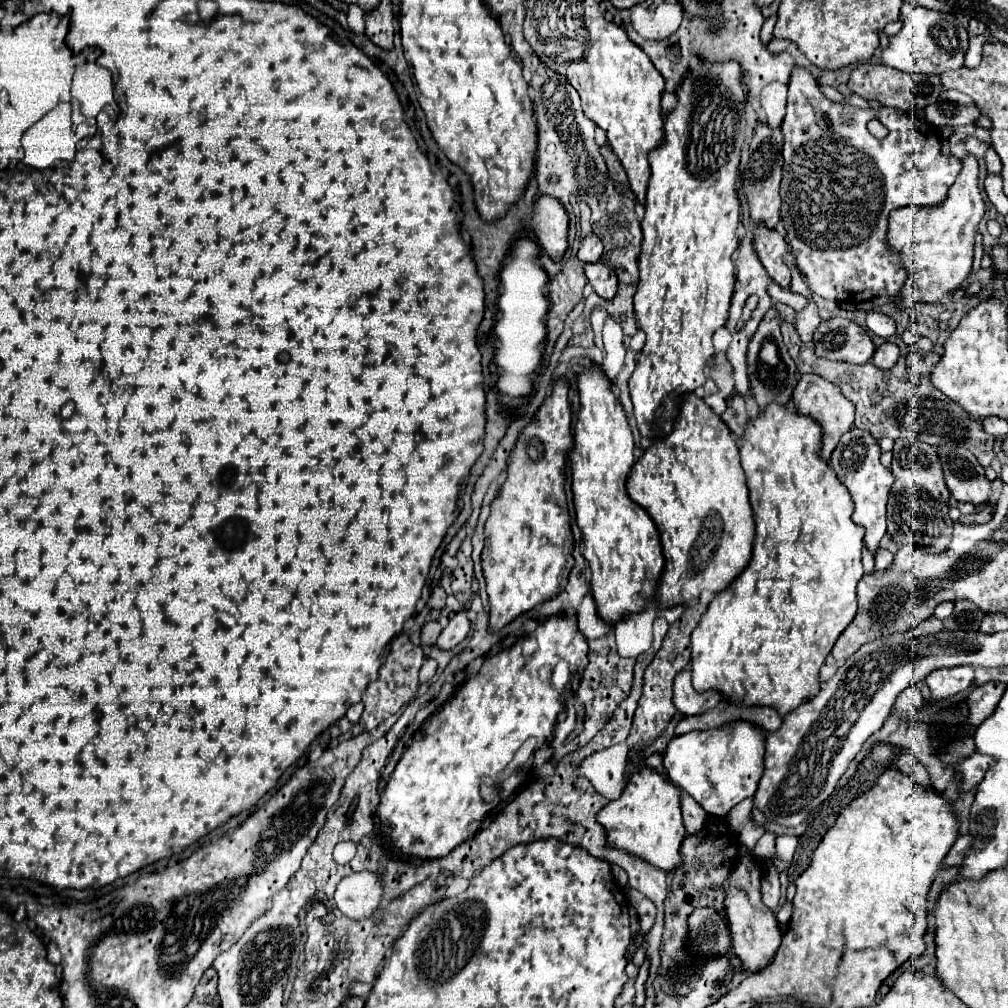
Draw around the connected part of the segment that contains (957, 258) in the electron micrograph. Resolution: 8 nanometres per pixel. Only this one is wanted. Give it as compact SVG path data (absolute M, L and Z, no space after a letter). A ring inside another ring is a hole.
M975 156L963 160L963 170L947 192L943 206L897 208L889 216L887 244L891 252L901 254L901 262L909 272L907 282L899 290L897 298L903 308L915 304L939 302L947 292L957 290L971 274L973 264L973 238L985 212L985 204L977 186L979 164Z

